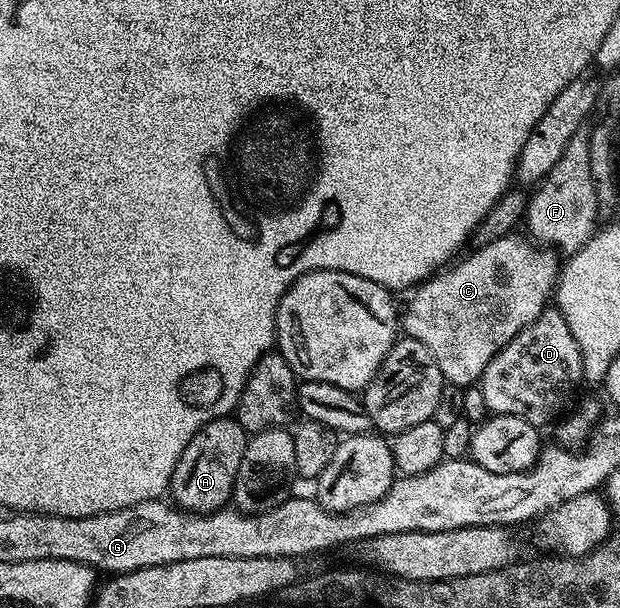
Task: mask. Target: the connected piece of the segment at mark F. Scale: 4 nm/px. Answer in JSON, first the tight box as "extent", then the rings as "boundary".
{"extent":[524,126,600,254],"boundary":[[[586,126],[572,134],[556,166],[548,170],[546,177],[529,193],[526,201],[524,228],[530,239],[562,254],[573,254],[581,250],[596,231],[594,219],[598,216],[600,201],[598,183],[592,178],[589,153],[591,135],[591,129]]]}

